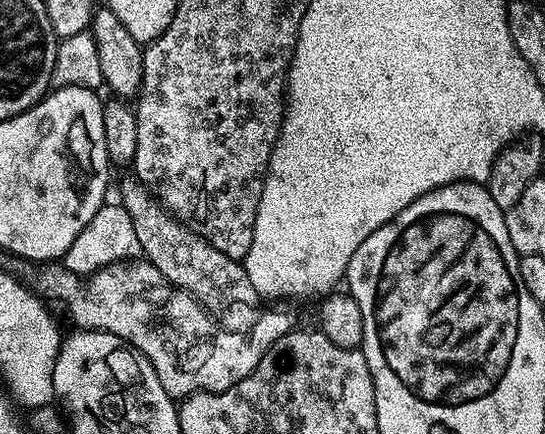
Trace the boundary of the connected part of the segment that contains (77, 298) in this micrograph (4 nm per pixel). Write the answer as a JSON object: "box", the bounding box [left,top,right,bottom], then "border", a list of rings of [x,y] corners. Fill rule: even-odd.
{"box":[35,260,294,400],"border":[[[132,260],[129,262],[115,262],[113,266],[104,266],[95,274],[85,280],[81,275],[72,274],[64,264],[44,264],[39,267],[40,270],[36,274],[35,289],[38,291],[45,303],[51,304],[57,311],[64,310],[64,314],[73,322],[73,327],[81,330],[105,330],[114,336],[118,336],[128,345],[133,346],[138,353],[146,356],[146,360],[150,360],[150,364],[156,370],[158,380],[162,384],[162,388],[166,388],[166,392],[173,400],[183,400],[189,398],[191,394],[221,394],[223,390],[234,388],[234,384],[238,384],[242,380],[246,380],[246,376],[250,376],[250,372],[254,372],[254,368],[258,368],[258,364],[262,360],[262,356],[270,349],[278,340],[282,340],[282,336],[286,336],[294,328],[292,318],[284,310],[268,310],[252,327],[248,330],[248,338],[244,334],[239,334],[236,330],[223,330],[218,323],[215,322],[213,315],[205,310],[187,290],[180,290],[172,282],[166,280],[166,276],[162,276],[162,272],[158,272],[158,268],[154,268],[146,260]]]}

